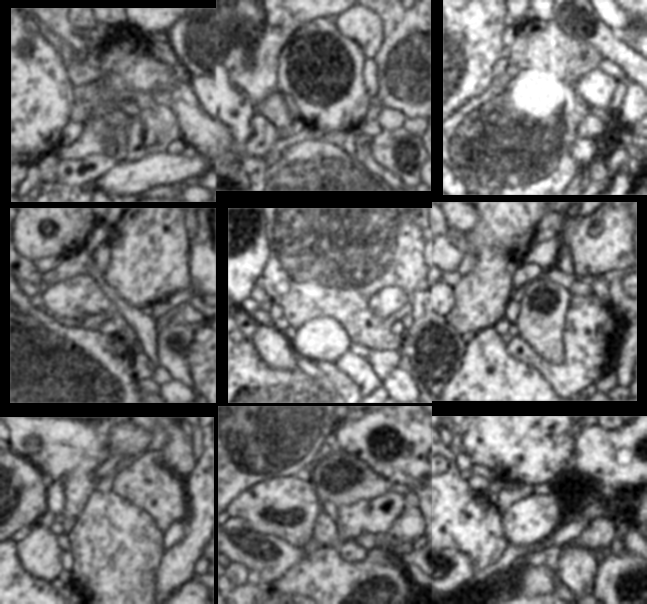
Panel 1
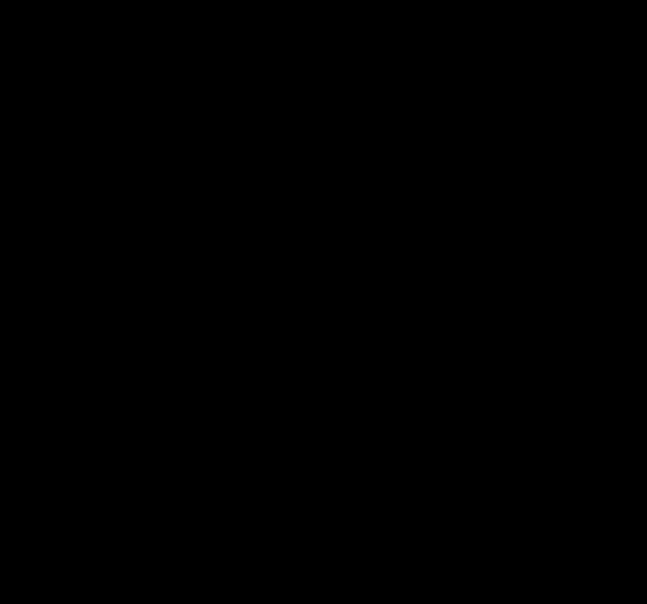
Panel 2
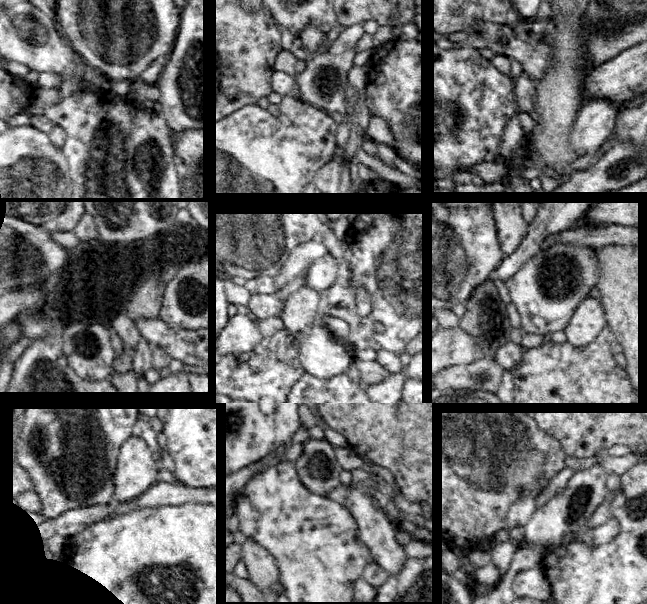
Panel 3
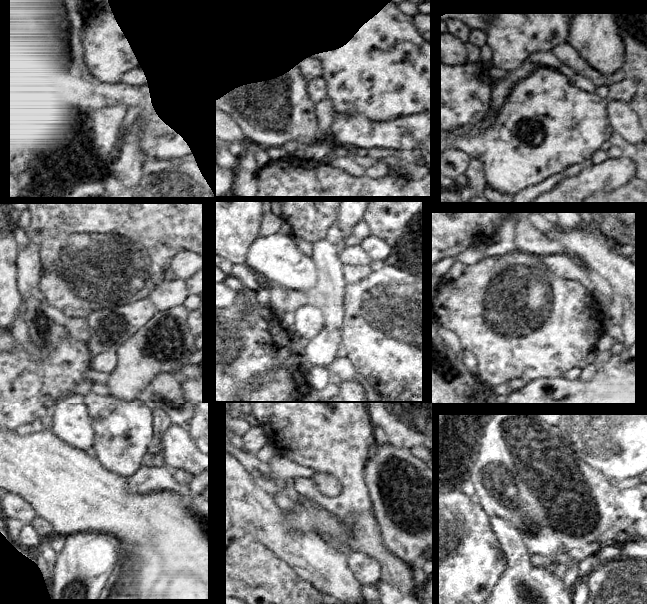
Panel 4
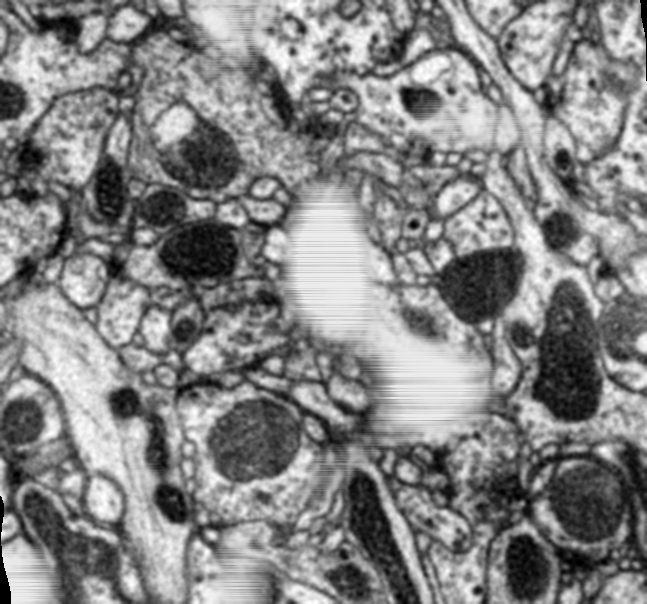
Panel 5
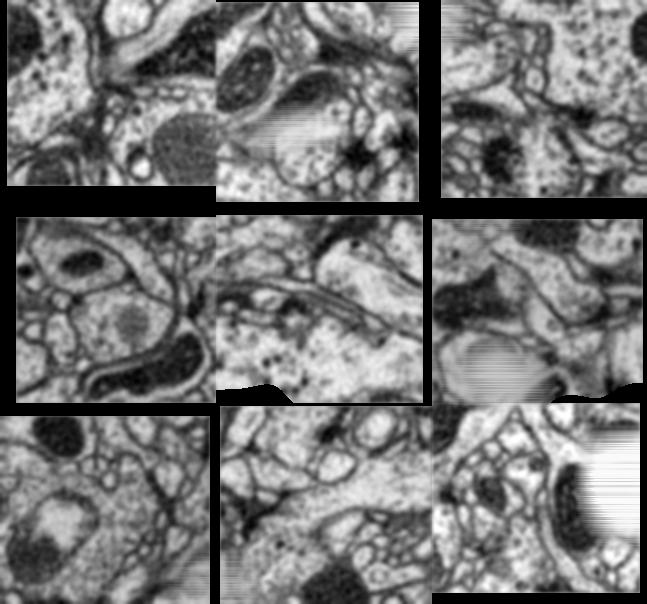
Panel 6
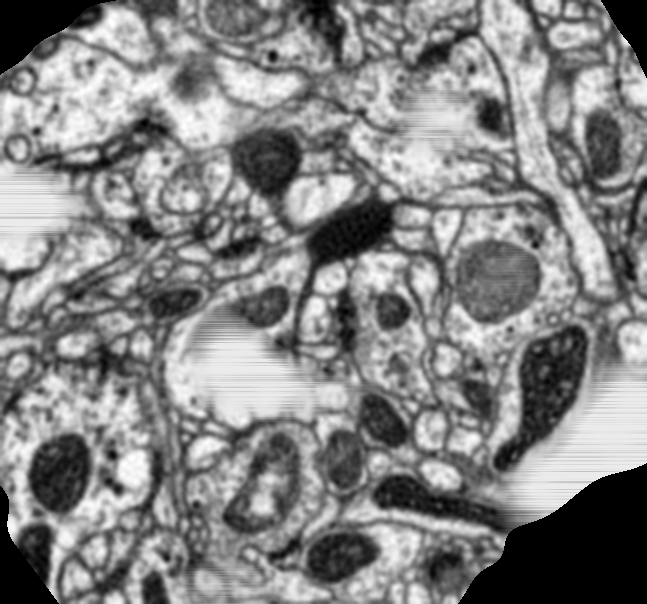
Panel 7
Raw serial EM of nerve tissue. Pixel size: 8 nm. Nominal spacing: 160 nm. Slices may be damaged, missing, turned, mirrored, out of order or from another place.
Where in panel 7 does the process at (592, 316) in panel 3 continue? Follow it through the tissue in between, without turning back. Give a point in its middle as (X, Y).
(444, 476)

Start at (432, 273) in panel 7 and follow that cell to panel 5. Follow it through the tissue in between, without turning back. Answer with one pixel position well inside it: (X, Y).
(374, 521)

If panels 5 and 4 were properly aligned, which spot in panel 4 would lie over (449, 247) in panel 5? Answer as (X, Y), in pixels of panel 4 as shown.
(384, 228)

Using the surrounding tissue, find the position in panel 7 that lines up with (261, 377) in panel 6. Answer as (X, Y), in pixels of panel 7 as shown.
(34, 104)

